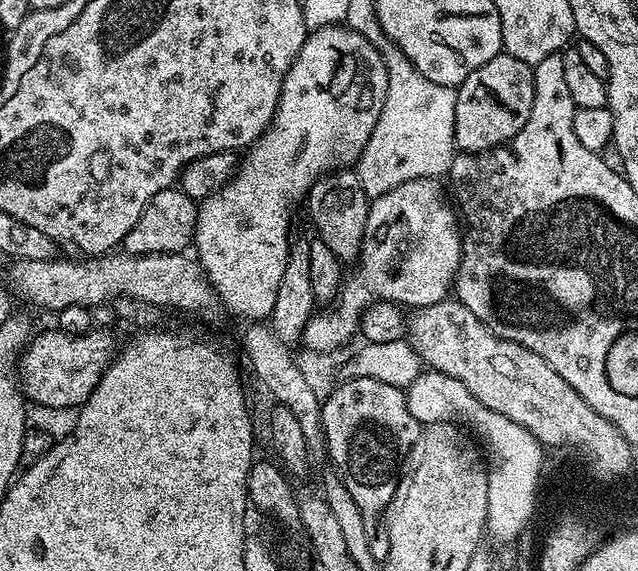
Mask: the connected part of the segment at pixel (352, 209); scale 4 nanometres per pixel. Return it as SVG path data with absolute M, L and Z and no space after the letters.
M338 170L321 176L311 186L307 197L309 216L313 219L316 239L327 242L331 254L335 254L342 262L356 261L361 255L363 234L367 230L367 214L370 197L365 195L356 171Z

